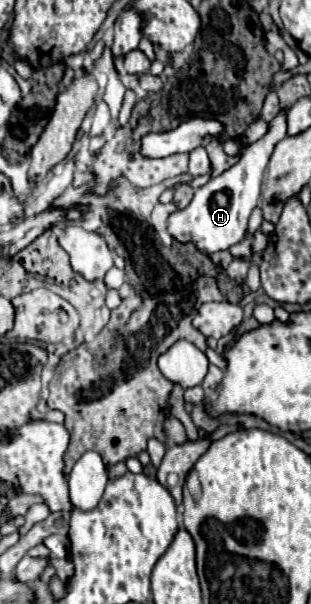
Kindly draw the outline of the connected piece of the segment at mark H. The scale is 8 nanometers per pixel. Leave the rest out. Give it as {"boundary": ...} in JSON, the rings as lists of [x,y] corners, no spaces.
{"boundary":[[[281,109],[275,119],[269,123],[267,133],[247,145],[239,157],[239,161],[229,167],[227,171],[223,171],[219,177],[209,179],[203,187],[199,187],[195,191],[193,201],[181,209],[175,211],[169,217],[169,233],[171,237],[175,237],[181,243],[193,241],[193,245],[201,251],[201,253],[217,253],[223,249],[229,249],[231,245],[239,243],[247,231],[247,221],[251,211],[257,207],[259,195],[261,195],[261,181],[263,181],[263,173],[267,169],[269,157],[273,153],[275,143],[279,143],[283,137],[287,135],[287,109]]]}

